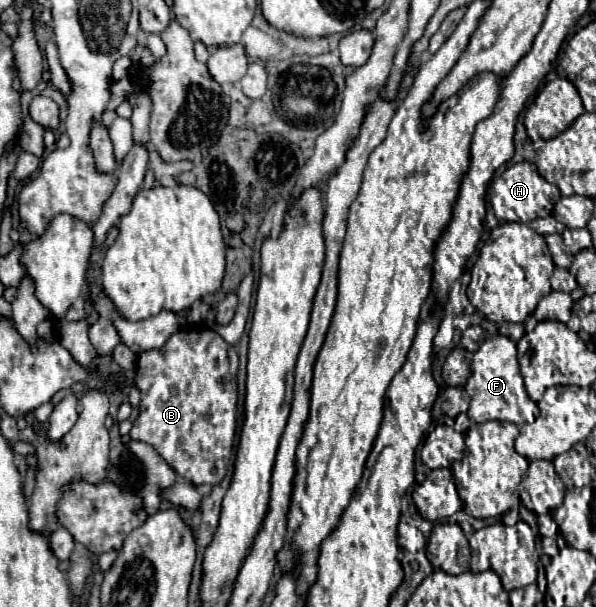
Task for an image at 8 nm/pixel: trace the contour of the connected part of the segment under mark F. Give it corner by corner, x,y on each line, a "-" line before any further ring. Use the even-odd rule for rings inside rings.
493,336
481,344
473,354
471,376
465,384
467,394
471,396
471,406
467,415
475,422
513,422
513,424
533,423
538,415
537,403
532,401
525,389
523,378
519,374
517,348
515,342
507,336

